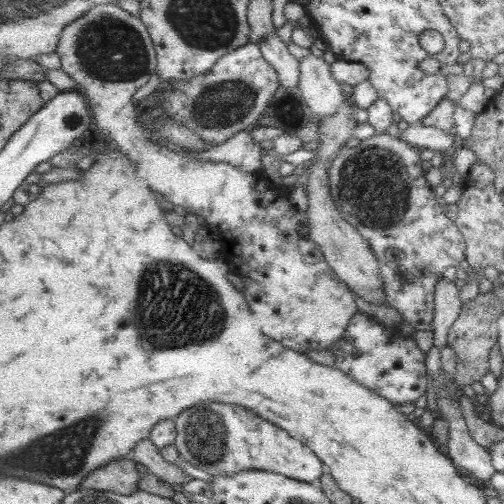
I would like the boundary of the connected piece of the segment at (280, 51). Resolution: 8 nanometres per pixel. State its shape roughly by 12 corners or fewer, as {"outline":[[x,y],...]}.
{"outline":[[275,32],[259,42],[279,84],[299,86],[299,61]]}

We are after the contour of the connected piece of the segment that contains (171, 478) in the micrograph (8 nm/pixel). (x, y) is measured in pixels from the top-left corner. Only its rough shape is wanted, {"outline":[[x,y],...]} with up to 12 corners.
{"outline":[[151,439],[130,456],[171,485],[193,478],[170,462]]}

